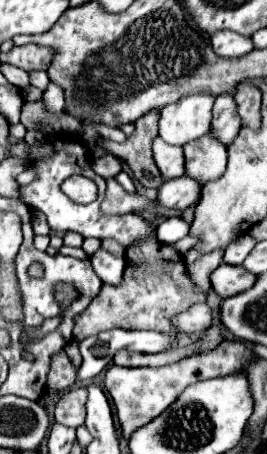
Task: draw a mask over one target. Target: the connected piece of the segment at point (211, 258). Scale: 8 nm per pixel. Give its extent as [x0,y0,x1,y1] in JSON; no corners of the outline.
[186,248,224,292]

